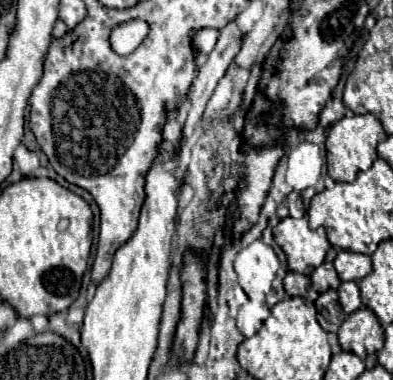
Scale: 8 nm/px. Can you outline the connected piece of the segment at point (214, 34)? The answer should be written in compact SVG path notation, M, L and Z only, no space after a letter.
M201 29L201 31L193 33L193 45L201 55L207 55L215 47L217 37L219 37L217 29Z

